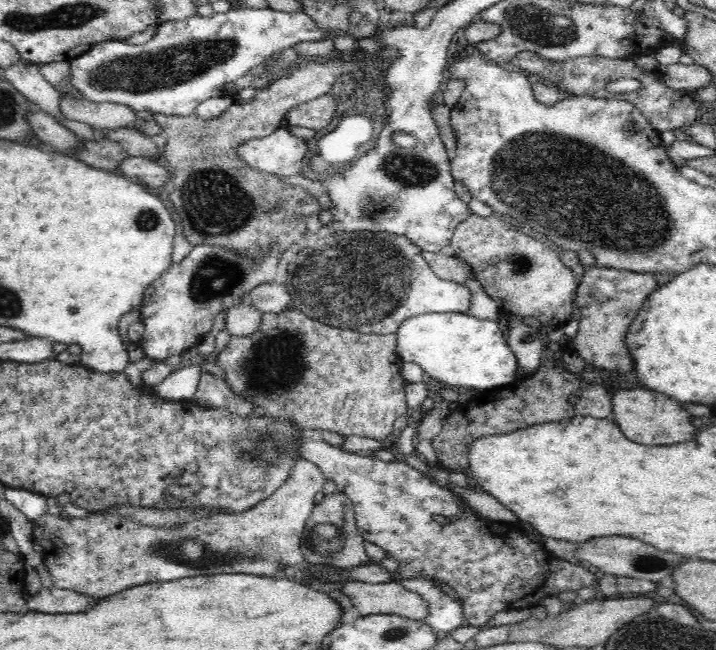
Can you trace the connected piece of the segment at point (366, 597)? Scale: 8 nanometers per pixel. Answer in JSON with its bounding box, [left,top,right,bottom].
[341,580,430,623]

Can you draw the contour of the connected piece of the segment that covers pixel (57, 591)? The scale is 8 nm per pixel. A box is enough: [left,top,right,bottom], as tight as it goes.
[27,587,102,614]

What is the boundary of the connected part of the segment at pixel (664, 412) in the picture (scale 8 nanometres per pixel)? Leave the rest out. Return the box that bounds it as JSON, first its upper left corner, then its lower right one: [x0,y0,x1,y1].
[611,390,696,446]

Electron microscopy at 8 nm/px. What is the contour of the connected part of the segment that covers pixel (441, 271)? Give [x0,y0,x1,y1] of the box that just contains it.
[421,250,471,285]

